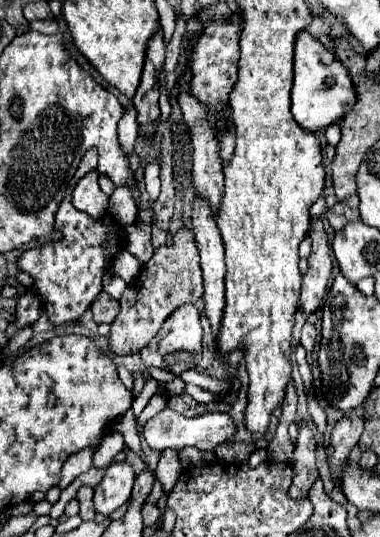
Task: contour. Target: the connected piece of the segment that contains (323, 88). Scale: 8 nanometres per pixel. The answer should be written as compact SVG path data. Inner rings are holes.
M301 32L301 36L297 36L295 60L297 60L297 80L293 80L291 88L291 104L295 120L305 130L317 132L345 118L345 114L357 100L349 70L319 40L309 36L309 32Z

